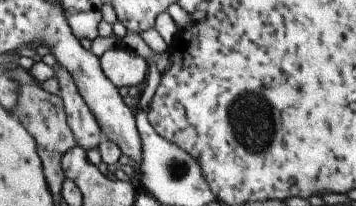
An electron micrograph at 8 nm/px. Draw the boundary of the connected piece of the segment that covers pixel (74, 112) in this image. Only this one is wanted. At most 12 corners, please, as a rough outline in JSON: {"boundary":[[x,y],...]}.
{"boundary":[[53,66],[66,124],[76,146],[97,148],[103,139],[71,76]]}

